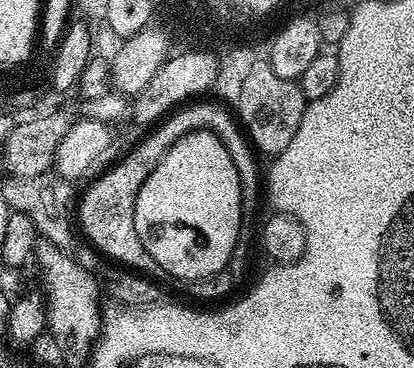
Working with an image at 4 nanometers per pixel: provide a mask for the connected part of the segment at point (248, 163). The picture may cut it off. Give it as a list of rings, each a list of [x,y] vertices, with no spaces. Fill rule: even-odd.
[[[195,100],[190,104],[180,105],[178,108],[170,111],[158,124],[152,125],[146,131],[147,135],[120,160],[116,166],[111,166],[104,172],[100,178],[95,178],[91,182],[91,187],[84,192],[83,198],[77,202],[77,226],[83,229],[83,234],[104,254],[107,258],[112,258],[115,262],[120,262],[120,267],[130,268],[135,272],[142,272],[144,275],[151,276],[156,273],[157,267],[153,256],[149,256],[149,252],[145,252],[145,244],[141,244],[141,236],[137,236],[137,228],[135,227],[135,205],[137,204],[137,192],[141,192],[141,184],[145,184],[145,180],[149,180],[149,176],[153,172],[153,168],[157,168],[159,161],[165,156],[165,152],[169,152],[169,148],[173,144],[177,144],[177,140],[181,140],[181,136],[185,136],[189,132],[197,132],[198,130],[208,130],[213,132],[227,146],[228,152],[233,156],[233,164],[239,173],[241,180],[241,188],[244,195],[251,196],[258,190],[261,190],[261,170],[259,174],[259,166],[255,163],[257,159],[256,151],[253,149],[246,133],[241,129],[236,115],[230,109],[227,110],[215,100]]]

